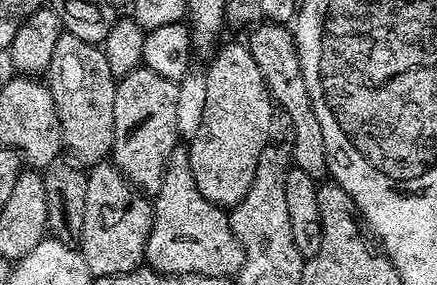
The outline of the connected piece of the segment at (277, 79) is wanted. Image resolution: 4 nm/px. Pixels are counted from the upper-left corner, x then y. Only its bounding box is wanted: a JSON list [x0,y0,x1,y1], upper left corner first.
[245,22,328,181]

